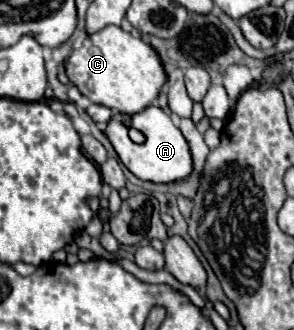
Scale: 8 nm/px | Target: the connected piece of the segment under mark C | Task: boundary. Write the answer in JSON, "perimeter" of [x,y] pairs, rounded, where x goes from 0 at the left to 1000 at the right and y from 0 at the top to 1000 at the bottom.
{"perimeter":[[[367,76],[340,100],[293,112],[279,142],[245,155],[224,191],[224,227],[313,312],[429,348],[476,342],[503,318],[524,318],[565,252],[565,215],[517,136],[395,76]]]}

